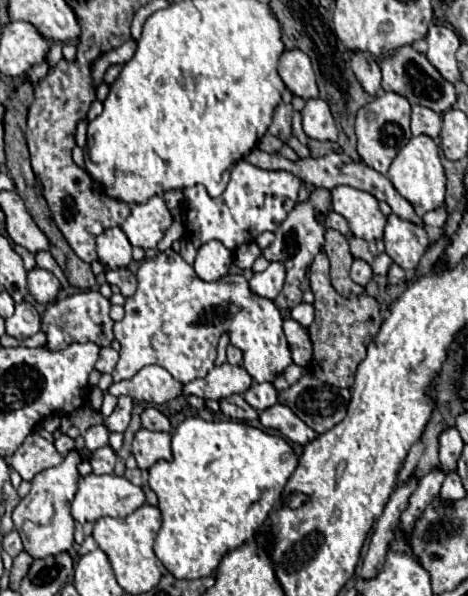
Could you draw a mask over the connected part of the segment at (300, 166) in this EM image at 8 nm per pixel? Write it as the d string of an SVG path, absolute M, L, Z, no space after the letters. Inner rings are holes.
M253 148L249 152L249 156L247 156L247 162L251 162L253 166L259 166L259 168L265 168L265 170L287 170L287 172L293 172L297 178L301 178L303 182L309 182L309 184L313 184L317 188L323 186L323 188L331 190L335 186L345 184L345 186L353 186L357 190L365 190L365 192L373 194L377 200L385 200L399 218L411 220L415 224L421 224L421 218L415 214L413 206L403 196L399 196L399 192L395 190L395 186L391 186L391 182L387 180L387 176L383 176L383 174L367 168L363 162L357 162L357 160L349 158L347 154L331 152L331 154L323 156L323 158L301 158L297 162L291 162L291 160L283 158L281 154L269 154L269 152L263 152L259 148Z

